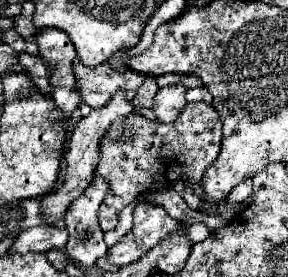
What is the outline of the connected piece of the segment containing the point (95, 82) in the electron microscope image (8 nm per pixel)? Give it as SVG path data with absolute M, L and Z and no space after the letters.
M75 60L73 70L77 76L77 84L81 88L83 100L91 108L101 108L119 90L139 90L139 86L145 80L145 76L137 72L127 72L127 74L115 72L109 68L109 64L87 68L85 64Z

